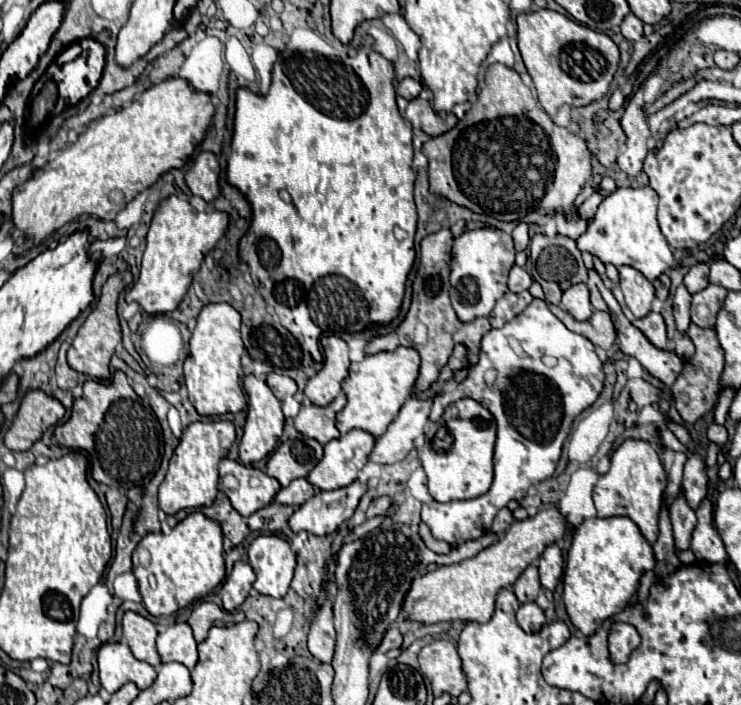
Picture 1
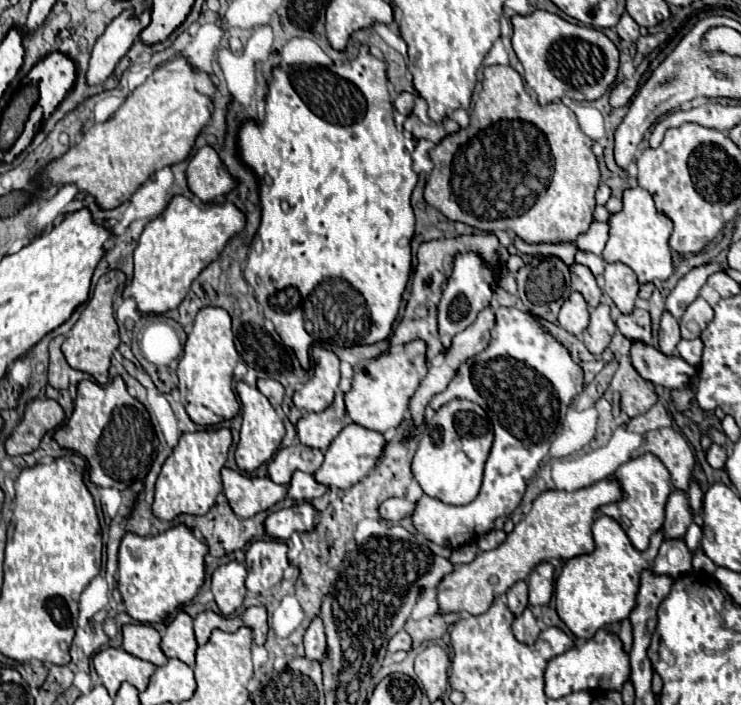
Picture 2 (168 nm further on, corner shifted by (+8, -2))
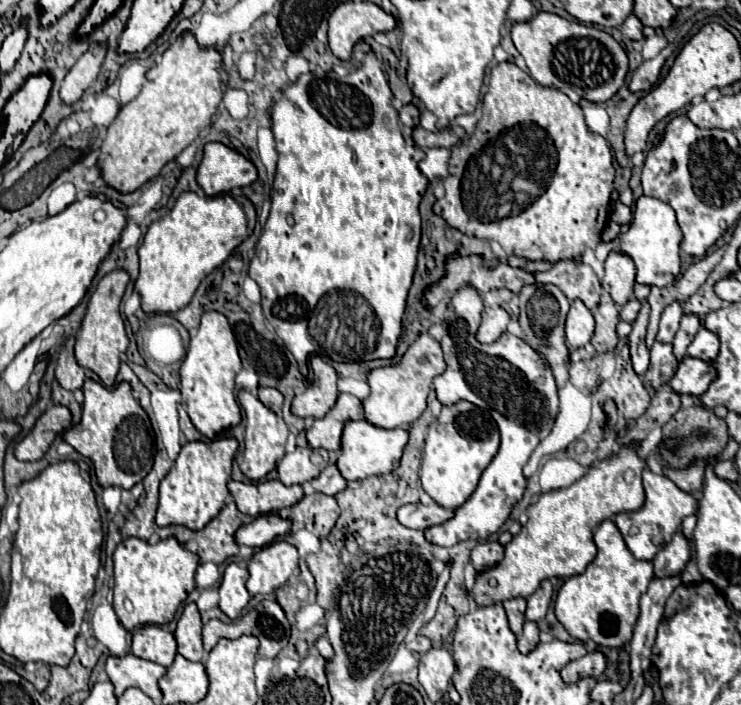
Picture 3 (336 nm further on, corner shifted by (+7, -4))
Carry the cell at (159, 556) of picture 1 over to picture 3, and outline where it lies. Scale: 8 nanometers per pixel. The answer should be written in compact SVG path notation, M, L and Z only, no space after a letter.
M128 537L114 551L114 611L126 631L142 625L170 623L176 609L196 587L194 573L198 567L196 553L184 549L174 537L150 545L144 539Z

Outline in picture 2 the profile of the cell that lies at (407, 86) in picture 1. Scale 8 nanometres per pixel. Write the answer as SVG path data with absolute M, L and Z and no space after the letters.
M407 91L399 93L395 99L395 109L403 115L409 115L413 111L413 93L407 93Z

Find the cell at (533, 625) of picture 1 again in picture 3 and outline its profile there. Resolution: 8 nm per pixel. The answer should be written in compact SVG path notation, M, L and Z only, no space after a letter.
M532 621L524 623L524 633L518 637L518 649L528 655L538 645L538 625Z

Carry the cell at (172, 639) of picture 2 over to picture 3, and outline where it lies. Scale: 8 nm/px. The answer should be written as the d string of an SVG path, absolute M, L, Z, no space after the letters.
M188 603L182 611L174 637L178 641L178 653L184 655L188 661L202 661L204 647L202 647L202 619L196 603Z

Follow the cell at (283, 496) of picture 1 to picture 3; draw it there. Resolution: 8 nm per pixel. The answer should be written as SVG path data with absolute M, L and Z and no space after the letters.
M332 463L320 473L320 477L316 477L312 481L312 485L316 491L320 491L324 495L336 495L338 491L344 491L348 487L348 481L340 475L336 463Z

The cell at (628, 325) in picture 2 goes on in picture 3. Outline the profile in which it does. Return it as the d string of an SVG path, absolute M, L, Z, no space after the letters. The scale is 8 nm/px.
M628 299L628 301L620 307L620 317L622 317L624 321L632 323L632 321L636 319L638 311L640 311L640 301L638 301L638 299Z

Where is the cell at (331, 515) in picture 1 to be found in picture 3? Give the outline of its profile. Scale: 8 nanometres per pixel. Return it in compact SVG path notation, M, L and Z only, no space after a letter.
M260 515L248 525L240 525L234 533L234 541L246 547L264 547L274 539L284 537L288 529L290 523L286 519L280 519L278 515Z

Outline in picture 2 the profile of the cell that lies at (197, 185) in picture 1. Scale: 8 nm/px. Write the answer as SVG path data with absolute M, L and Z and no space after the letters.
M205 145L189 161L187 185L193 195L197 195L203 203L209 203L215 197L227 195L235 187L235 181L225 171L215 149Z

